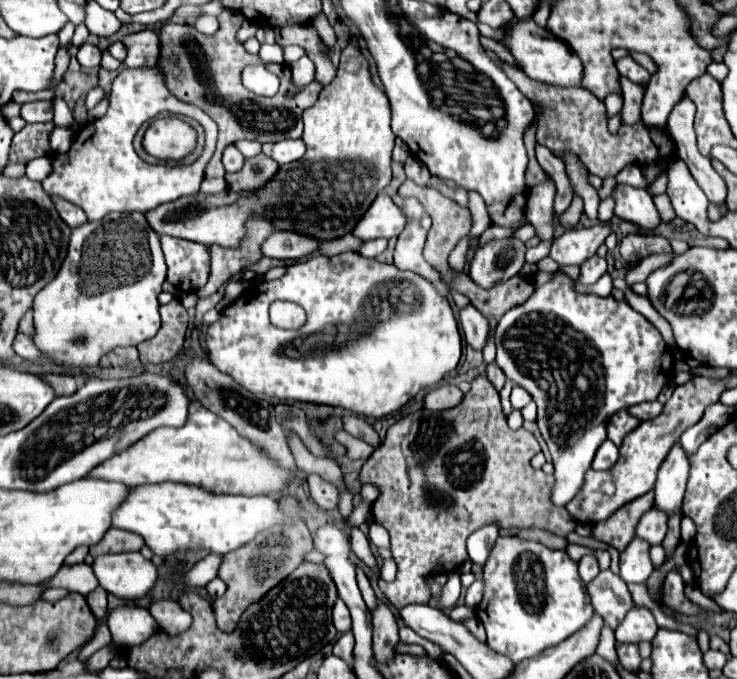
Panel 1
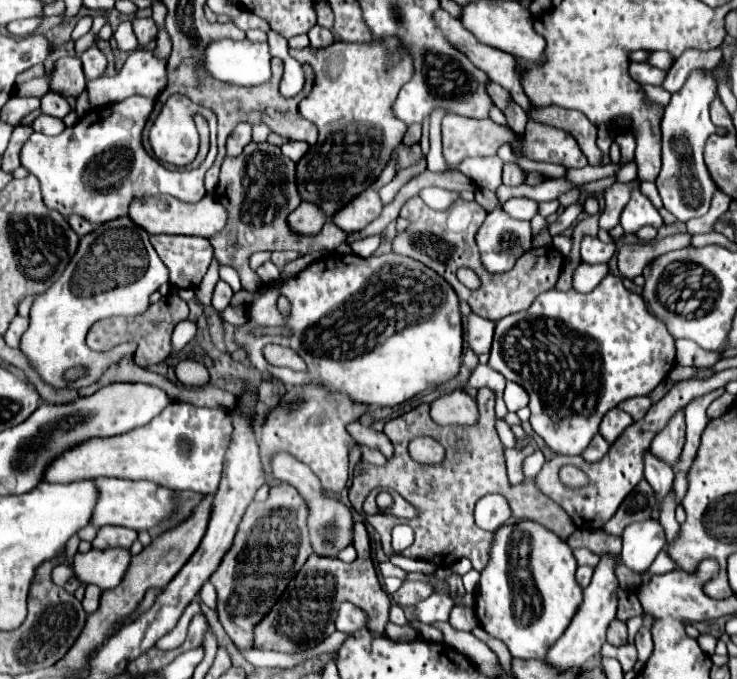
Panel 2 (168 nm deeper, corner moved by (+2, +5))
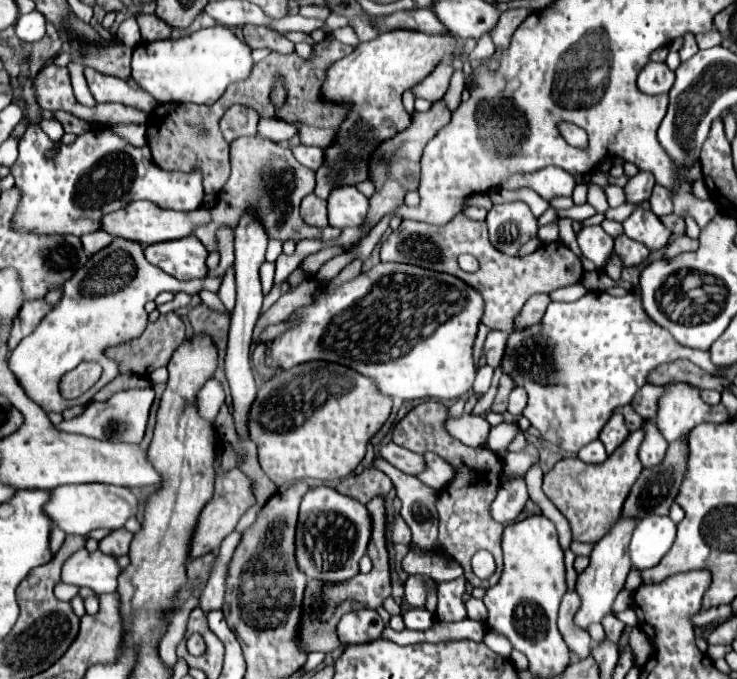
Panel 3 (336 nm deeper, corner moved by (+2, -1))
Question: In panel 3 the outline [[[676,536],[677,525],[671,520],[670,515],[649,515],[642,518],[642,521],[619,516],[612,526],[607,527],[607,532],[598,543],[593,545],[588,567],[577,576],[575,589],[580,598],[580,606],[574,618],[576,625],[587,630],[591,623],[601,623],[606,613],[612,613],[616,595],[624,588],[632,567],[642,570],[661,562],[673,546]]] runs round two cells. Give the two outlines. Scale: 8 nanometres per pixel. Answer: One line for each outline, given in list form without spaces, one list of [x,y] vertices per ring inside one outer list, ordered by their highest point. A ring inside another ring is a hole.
[[[621,515],[616,522],[612,523],[612,526],[607,527],[607,532],[598,540],[598,543],[593,545],[589,565],[578,574],[577,584],[575,584],[580,606],[575,614],[574,622],[583,630],[587,630],[591,623],[601,623],[606,613],[612,613],[616,595],[624,588],[628,572],[633,567],[629,556],[629,544],[638,524],[638,519]]]
[[[649,515],[642,518],[632,534],[629,556],[633,567],[642,570],[661,562],[673,546],[677,525],[670,515]]]

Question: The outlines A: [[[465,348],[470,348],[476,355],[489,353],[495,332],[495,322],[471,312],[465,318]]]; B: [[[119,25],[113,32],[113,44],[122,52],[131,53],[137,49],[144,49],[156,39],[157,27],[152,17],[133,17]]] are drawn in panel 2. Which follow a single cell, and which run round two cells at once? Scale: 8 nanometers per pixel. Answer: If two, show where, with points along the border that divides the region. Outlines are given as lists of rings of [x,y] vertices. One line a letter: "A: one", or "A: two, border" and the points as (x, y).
A: one
B: two, border (130, 19), (131, 28), (139, 48)

